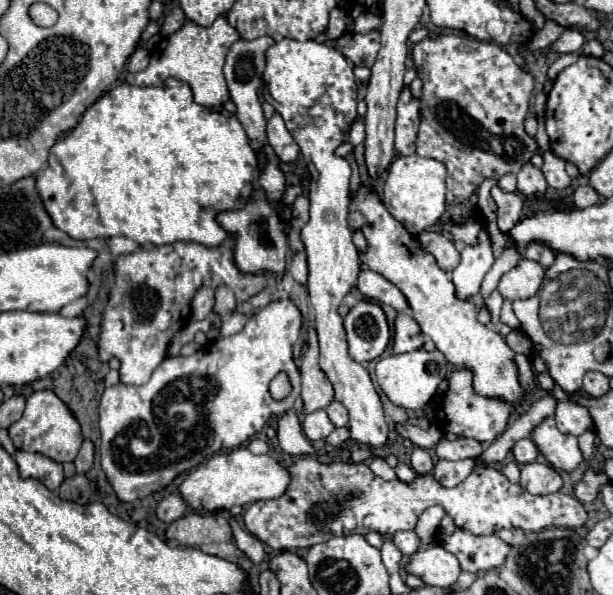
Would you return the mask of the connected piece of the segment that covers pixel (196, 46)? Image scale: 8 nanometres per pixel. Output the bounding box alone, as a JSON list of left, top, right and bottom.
[127,16,239,108]

